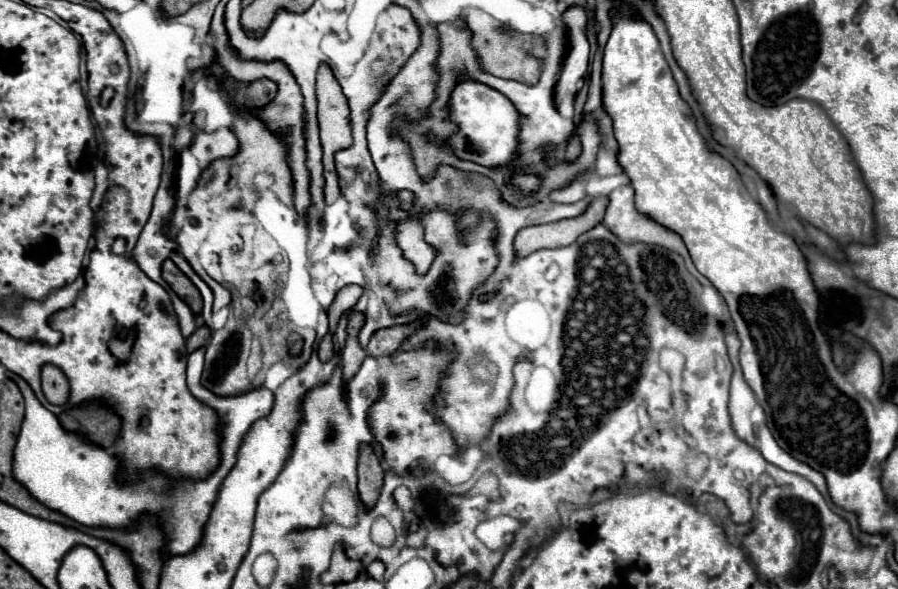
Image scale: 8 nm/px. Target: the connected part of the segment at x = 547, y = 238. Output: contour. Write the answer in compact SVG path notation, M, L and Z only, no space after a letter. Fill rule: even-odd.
M597 197L581 217L521 229L515 237L517 255L525 257L537 249L553 249L553 247L571 245L581 233L589 231L599 221L603 221L607 205L609 205L609 197Z

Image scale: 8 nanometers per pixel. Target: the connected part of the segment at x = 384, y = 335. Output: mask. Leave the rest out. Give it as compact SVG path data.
M397 325L397 327L389 327L389 329L379 329L373 333L365 353L371 357L389 357L391 353L395 353L401 345L401 341L413 333L415 325Z

